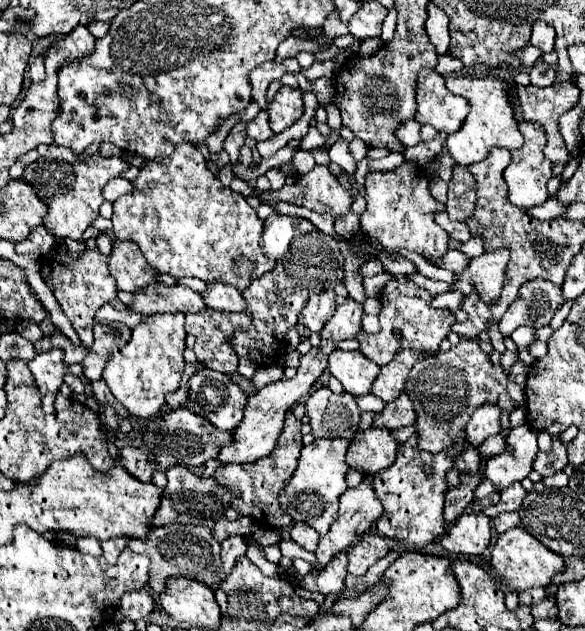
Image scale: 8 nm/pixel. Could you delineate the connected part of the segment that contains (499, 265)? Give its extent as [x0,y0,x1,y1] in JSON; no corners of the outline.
[454,249,508,303]

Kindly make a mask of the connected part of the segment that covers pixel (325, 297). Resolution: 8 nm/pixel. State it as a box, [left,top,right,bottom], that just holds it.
[298,289,336,333]

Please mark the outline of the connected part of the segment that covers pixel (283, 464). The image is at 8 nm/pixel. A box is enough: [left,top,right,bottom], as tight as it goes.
[214,411,302,527]

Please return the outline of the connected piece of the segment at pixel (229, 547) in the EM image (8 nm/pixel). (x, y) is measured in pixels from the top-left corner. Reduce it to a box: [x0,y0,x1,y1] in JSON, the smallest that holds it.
[222,535,246,581]

